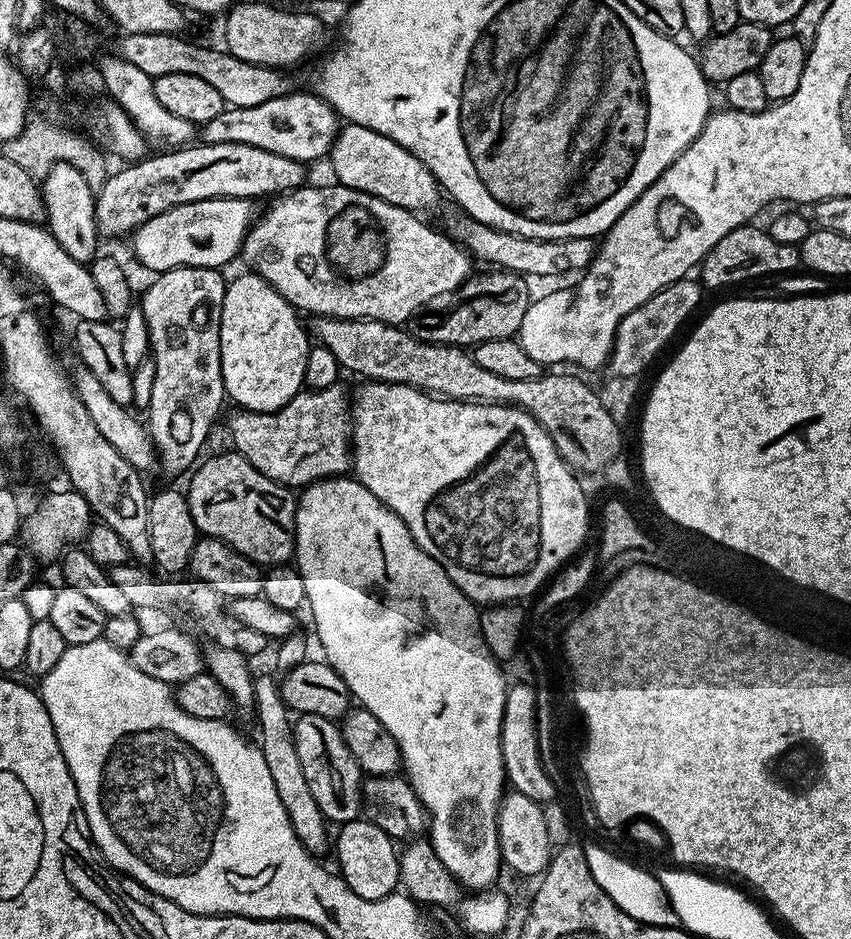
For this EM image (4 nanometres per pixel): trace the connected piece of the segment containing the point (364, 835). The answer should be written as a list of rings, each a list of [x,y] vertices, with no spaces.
[[[357,818],[339,825],[340,833],[334,836],[334,852],[340,863],[339,875],[358,894],[358,898],[377,900],[397,891],[400,882],[400,852],[391,836],[378,830],[368,820]]]

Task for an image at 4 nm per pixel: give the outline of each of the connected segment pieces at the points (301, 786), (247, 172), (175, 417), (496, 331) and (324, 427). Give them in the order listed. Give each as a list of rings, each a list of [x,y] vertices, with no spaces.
[[[257,675],[255,677],[254,698],[256,707],[254,717],[260,727],[260,740],[258,747],[262,758],[266,758],[266,766],[270,766],[270,775],[274,778],[274,787],[278,789],[278,798],[282,798],[282,806],[286,808],[286,818],[290,818],[290,826],[294,828],[294,834],[298,842],[312,856],[323,857],[323,852],[330,848],[330,832],[328,836],[329,821],[325,819],[322,810],[314,802],[313,793],[306,783],[305,771],[302,770],[301,759],[295,750],[295,738],[293,736],[293,717],[290,709],[282,702],[280,685],[275,679],[268,676]]]
[[[203,142],[193,143],[191,146],[181,146],[171,150],[161,151],[161,156],[152,156],[153,154],[145,155],[143,160],[138,160],[124,166],[121,172],[113,171],[109,175],[108,180],[101,186],[100,192],[96,193],[96,225],[100,231],[101,237],[108,236],[124,236],[136,231],[138,226],[142,226],[146,222],[150,222],[150,218],[154,218],[158,214],[162,214],[166,210],[170,210],[179,204],[189,204],[190,202],[198,202],[199,200],[251,200],[255,201],[256,196],[268,196],[267,198],[276,198],[281,194],[293,192],[296,188],[305,187],[304,170],[306,164],[302,161],[296,161],[294,158],[282,158],[282,154],[270,154],[270,150],[258,150],[258,146],[246,146],[238,142],[222,142],[221,144],[206,144]]]
[[[171,268],[153,279],[156,281],[145,290],[144,301],[138,304],[146,318],[150,359],[154,362],[154,390],[146,410],[146,427],[152,435],[159,467],[164,467],[172,476],[187,473],[197,463],[199,452],[212,432],[212,423],[219,418],[220,407],[226,404],[220,353],[222,298],[226,287],[224,274],[215,268]]]
[[[484,270],[479,274],[473,274],[453,292],[442,294],[434,298],[431,304],[420,309],[415,316],[411,316],[406,322],[406,331],[414,338],[418,338],[427,344],[455,344],[457,346],[475,346],[491,340],[511,340],[517,335],[522,326],[522,318],[526,318],[526,310],[530,303],[528,296],[529,281],[516,272],[503,270]]]
[[[337,382],[325,388],[301,390],[294,398],[290,398],[286,406],[273,412],[233,411],[233,416],[228,420],[231,447],[242,458],[246,458],[246,462],[250,462],[258,474],[266,474],[266,478],[293,490],[303,490],[320,480],[343,477],[352,463],[352,409],[350,392],[342,384]]]

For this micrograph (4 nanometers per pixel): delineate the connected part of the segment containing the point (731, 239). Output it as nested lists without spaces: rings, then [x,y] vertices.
[[[749,222],[741,228],[730,230],[726,238],[718,238],[718,246],[711,248],[698,266],[698,280],[705,289],[724,288],[727,284],[740,284],[743,280],[756,280],[764,275],[779,278],[795,273],[801,267],[800,249],[797,245],[774,242],[772,235],[763,227],[755,228],[756,226]]]

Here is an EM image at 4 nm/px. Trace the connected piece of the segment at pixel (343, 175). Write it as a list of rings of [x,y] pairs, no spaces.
[[[345,123],[332,144],[331,158],[335,183],[365,192],[374,198],[382,198],[382,202],[390,202],[410,213],[425,214],[442,197],[442,189],[432,177],[431,170],[414,158],[410,150],[386,138],[386,134],[378,134],[378,130]]]

